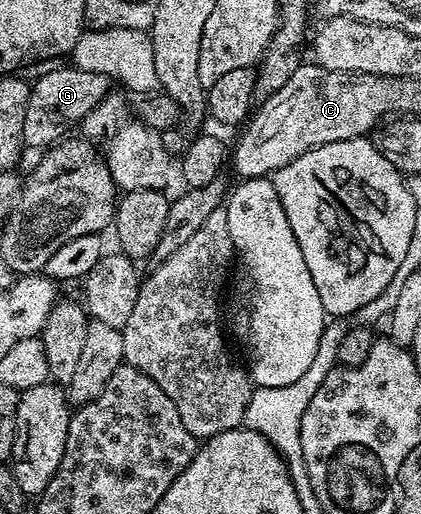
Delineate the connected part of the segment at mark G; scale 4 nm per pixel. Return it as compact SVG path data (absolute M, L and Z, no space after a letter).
M73 66L66 68L54 68L51 72L46 72L38 81L30 84L30 97L27 102L27 110L24 115L24 126L22 143L27 149L38 148L37 150L45 150L59 139L60 133L58 128L62 128L65 124L77 125L89 114L89 112L100 103L106 96L111 95L112 80L100 73L80 70Z

